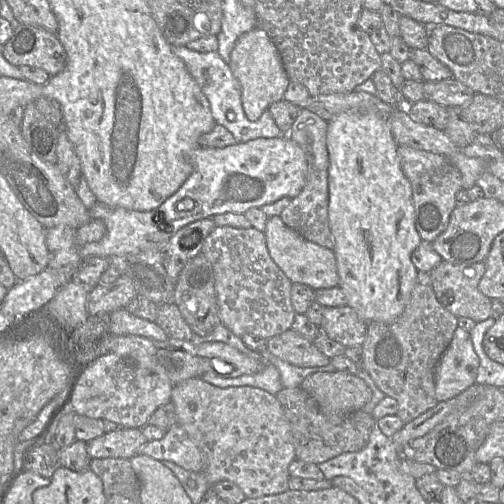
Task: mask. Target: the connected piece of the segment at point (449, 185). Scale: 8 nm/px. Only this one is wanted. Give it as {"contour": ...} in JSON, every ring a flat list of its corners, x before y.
{"contour":[[398,146,401,169,412,189,415,226,422,240,432,242,448,227,452,211,457,207,456,195,463,189,460,171,443,155]]}

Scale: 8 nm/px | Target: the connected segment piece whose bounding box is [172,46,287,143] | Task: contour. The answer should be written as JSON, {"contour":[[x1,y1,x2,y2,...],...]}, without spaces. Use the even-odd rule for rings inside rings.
{"contour":[[187,46,172,47,172,51,184,62,190,75,208,99,215,122,230,131,238,143,256,138,287,136,282,135,268,109,257,121,250,121,246,117,242,106,241,85,233,75,229,64,222,59,218,51,200,53]]}

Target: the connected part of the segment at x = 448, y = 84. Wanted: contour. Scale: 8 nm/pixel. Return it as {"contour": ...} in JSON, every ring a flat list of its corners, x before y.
{"contour":[[453,77,440,82,424,81,423,90,425,100,444,107,463,107,470,103,476,94]]}

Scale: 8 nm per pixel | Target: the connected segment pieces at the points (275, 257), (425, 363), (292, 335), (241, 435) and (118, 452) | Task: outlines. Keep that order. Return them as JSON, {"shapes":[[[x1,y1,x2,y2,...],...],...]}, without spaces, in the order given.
{"shapes":[[[280,216,269,217,264,235,270,257,292,283,305,284,314,290,340,285,337,260,333,250,306,240,289,228]],[[418,271,416,283,402,314,392,323,378,321,368,323,366,338,362,344,363,370,370,375,379,390,397,401,396,415,405,424,439,402,435,394,435,367,449,346,457,328,458,318,446,310,435,296,430,273,420,271]],[[292,329,268,339,267,351,279,359,299,367,316,367,330,364,330,358,320,352]],[[195,377,184,380,173,386,171,392,171,402,175,407,177,423,185,430,191,441,202,451,205,456,206,467,202,473,209,485,212,486,215,483,224,480,231,481,242,489,246,498,259,498,263,496,283,493,289,490,290,474,288,468,290,463,296,458,295,448,293,444,290,424,286,419,283,408,275,395,265,390,250,386,219,388,199,377]],[[120,428,105,432,102,436,87,442,87,452,91,459,126,458,131,459,148,440,139,428]]]}

